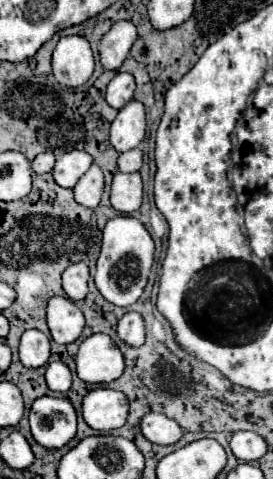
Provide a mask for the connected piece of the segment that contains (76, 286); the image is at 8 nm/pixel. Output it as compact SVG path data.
M76 262L62 272L62 288L70 300L82 300L88 294L88 278L86 262Z

